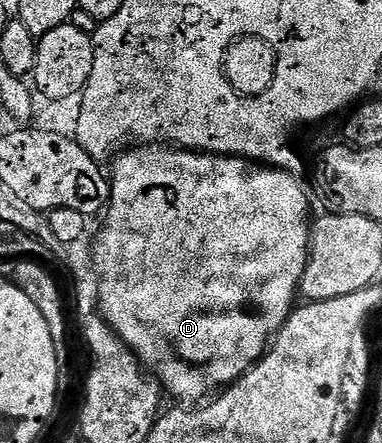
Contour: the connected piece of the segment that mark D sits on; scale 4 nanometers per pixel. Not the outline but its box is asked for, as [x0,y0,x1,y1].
[91,143,311,403]

